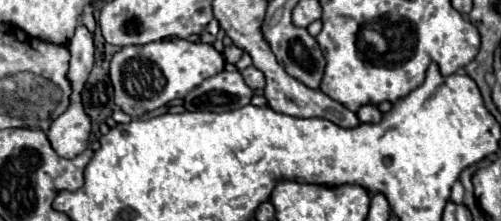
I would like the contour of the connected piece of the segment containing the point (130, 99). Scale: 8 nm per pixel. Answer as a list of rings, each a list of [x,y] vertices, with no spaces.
[[[186,39],[154,41],[148,45],[122,47],[110,65],[116,105],[132,119],[164,107],[174,99],[184,99],[186,93],[198,87],[204,79],[224,71],[224,57],[208,43],[192,43]]]

